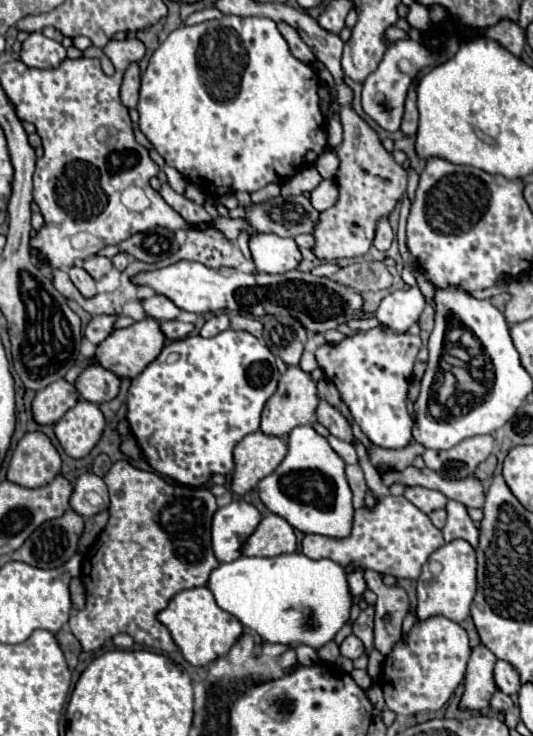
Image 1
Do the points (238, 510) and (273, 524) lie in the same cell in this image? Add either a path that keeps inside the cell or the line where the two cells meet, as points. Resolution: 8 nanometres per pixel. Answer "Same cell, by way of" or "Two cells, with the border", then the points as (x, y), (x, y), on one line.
Two cells, with the border (242, 556), (241, 549), (243, 543), (245, 543), (247, 537), (250, 537), (251, 533), (255, 531), (255, 527), (259, 525), (261, 519), (264, 516)

